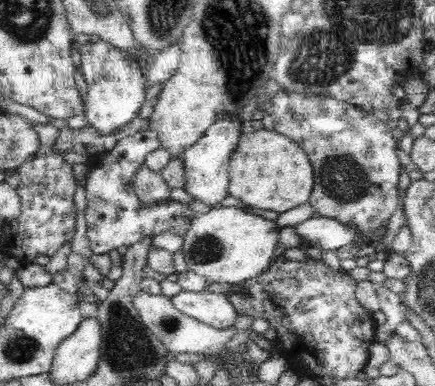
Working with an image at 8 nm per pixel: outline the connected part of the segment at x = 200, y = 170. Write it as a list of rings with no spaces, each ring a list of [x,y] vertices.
[[[224,112],[212,125],[204,131],[204,135],[193,146],[181,154],[184,175],[186,176],[185,190],[194,200],[200,200],[206,205],[217,206],[227,195],[229,184],[229,161],[235,152],[240,138],[248,129],[238,115],[240,112]]]

